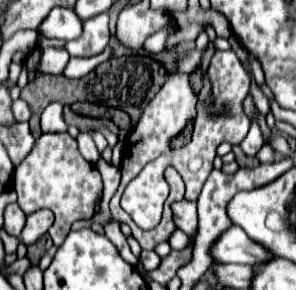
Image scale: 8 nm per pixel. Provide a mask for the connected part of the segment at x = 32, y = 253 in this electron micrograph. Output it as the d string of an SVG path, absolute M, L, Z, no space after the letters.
M43 234L37 242L33 242L31 246L27 246L27 258L31 260L31 262L39 262L39 258L49 250L53 246L53 242L51 242L51 238L49 238L49 234Z

